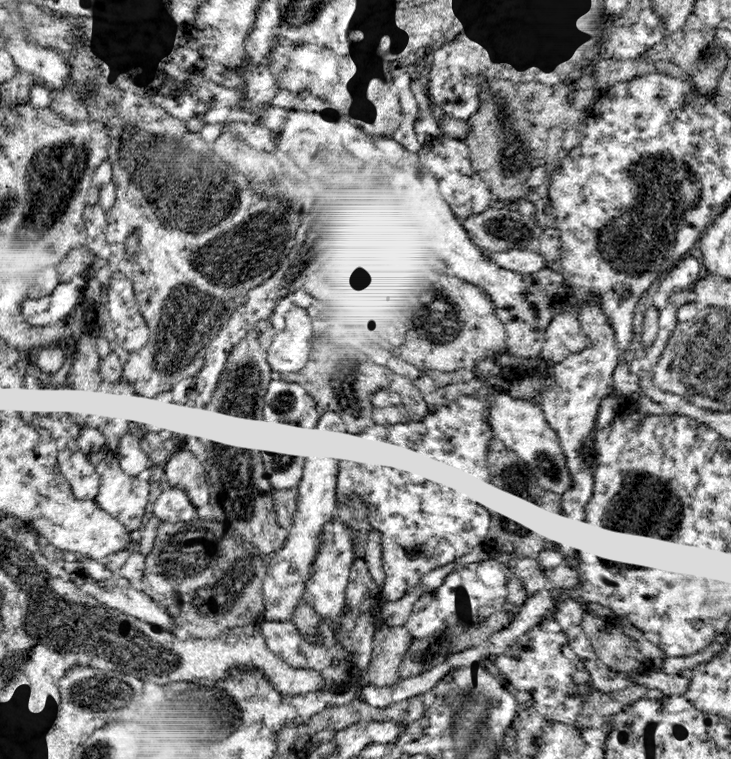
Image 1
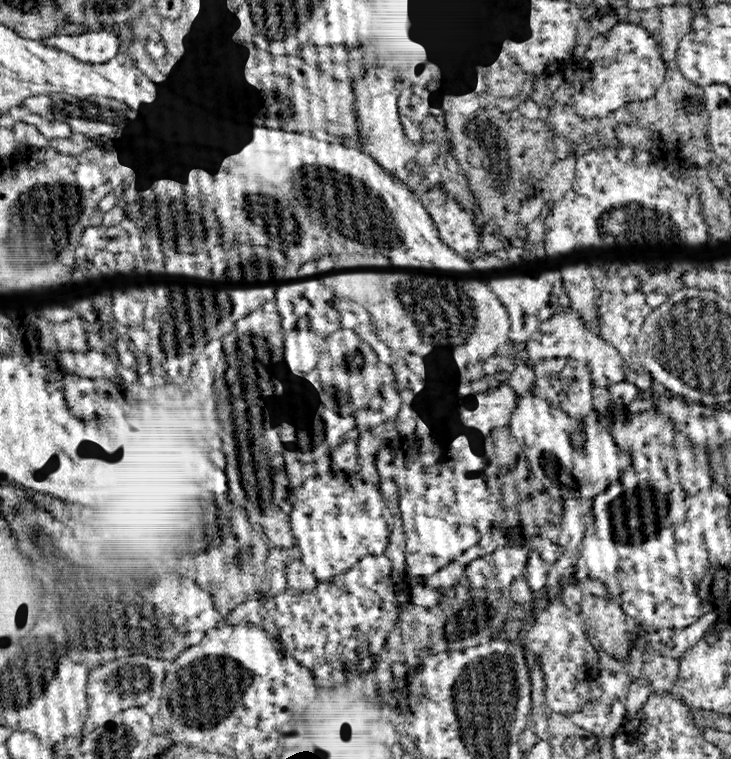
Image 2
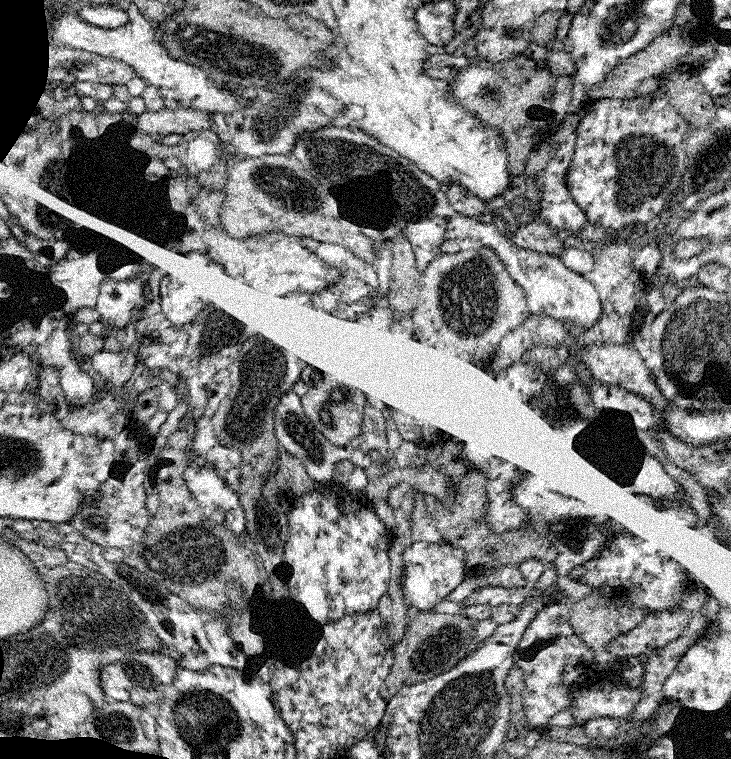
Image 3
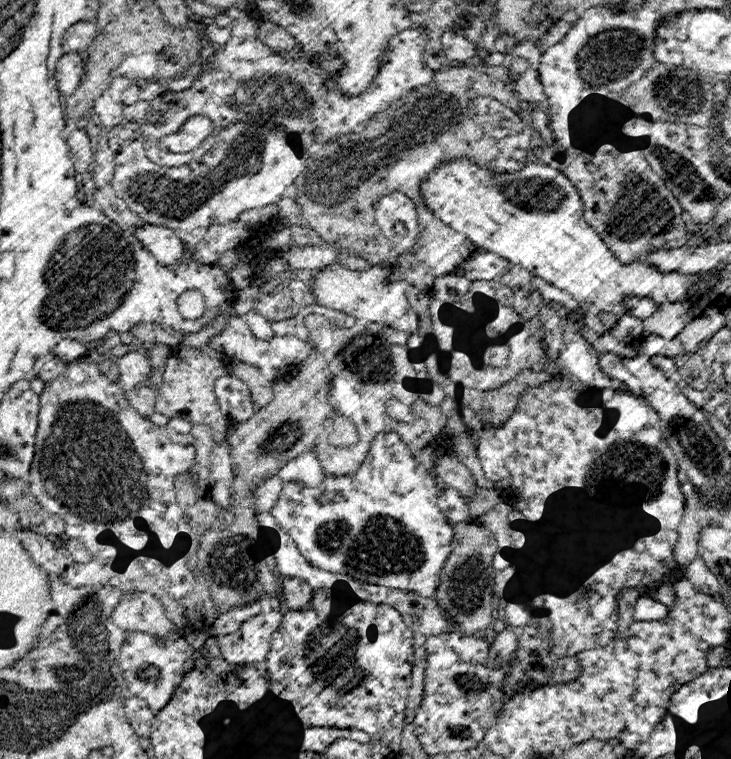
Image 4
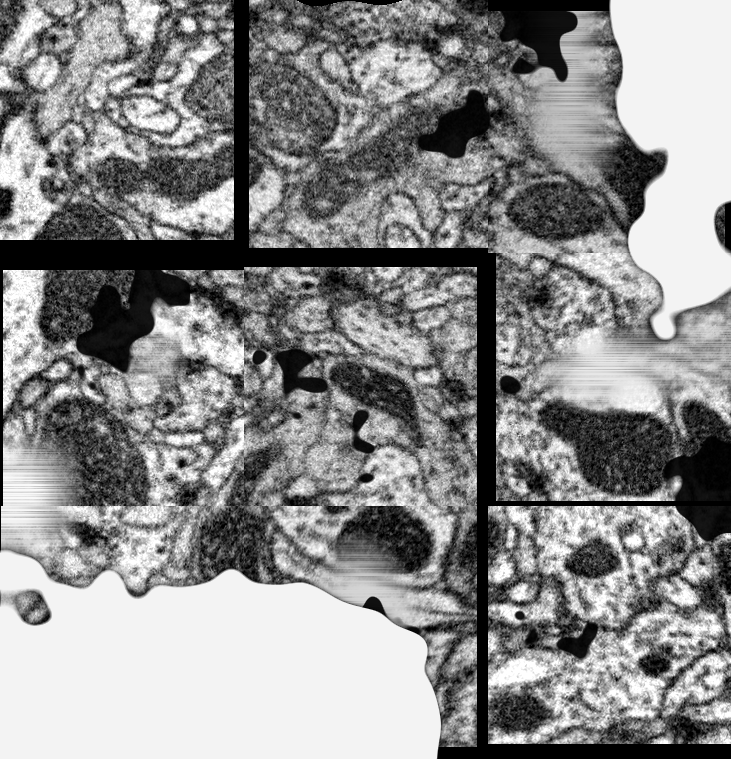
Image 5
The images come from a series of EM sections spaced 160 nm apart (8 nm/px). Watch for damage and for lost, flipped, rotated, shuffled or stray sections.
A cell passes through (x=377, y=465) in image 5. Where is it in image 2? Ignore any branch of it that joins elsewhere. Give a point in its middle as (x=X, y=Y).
(x=338, y=517)

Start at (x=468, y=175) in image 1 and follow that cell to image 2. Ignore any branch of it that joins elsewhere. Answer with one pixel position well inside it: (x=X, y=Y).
(x=456, y=231)

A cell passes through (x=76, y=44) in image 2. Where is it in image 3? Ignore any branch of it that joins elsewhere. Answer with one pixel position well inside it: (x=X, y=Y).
(x=108, y=19)

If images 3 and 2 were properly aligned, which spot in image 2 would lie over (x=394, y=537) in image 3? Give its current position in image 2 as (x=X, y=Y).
(x=408, y=490)

